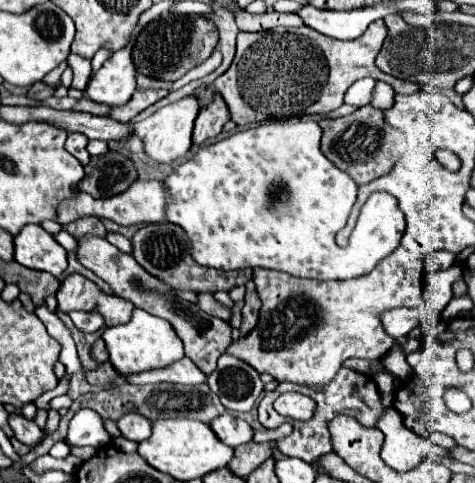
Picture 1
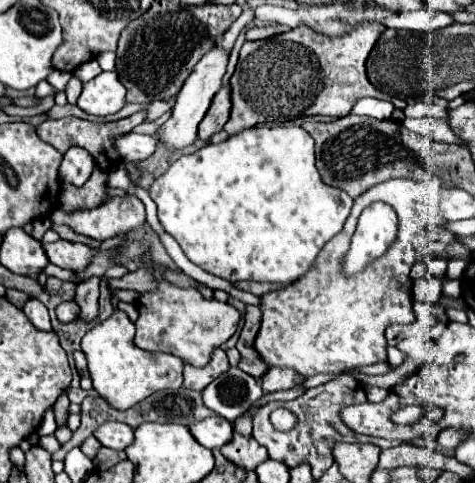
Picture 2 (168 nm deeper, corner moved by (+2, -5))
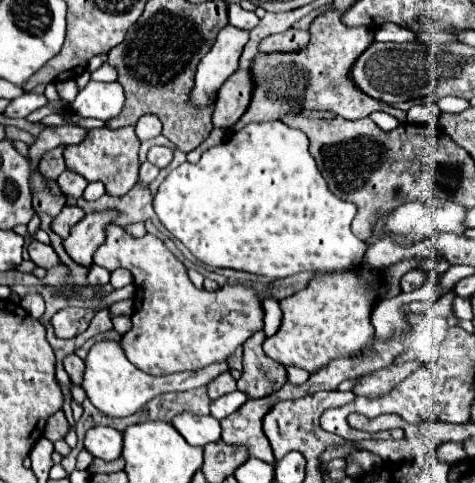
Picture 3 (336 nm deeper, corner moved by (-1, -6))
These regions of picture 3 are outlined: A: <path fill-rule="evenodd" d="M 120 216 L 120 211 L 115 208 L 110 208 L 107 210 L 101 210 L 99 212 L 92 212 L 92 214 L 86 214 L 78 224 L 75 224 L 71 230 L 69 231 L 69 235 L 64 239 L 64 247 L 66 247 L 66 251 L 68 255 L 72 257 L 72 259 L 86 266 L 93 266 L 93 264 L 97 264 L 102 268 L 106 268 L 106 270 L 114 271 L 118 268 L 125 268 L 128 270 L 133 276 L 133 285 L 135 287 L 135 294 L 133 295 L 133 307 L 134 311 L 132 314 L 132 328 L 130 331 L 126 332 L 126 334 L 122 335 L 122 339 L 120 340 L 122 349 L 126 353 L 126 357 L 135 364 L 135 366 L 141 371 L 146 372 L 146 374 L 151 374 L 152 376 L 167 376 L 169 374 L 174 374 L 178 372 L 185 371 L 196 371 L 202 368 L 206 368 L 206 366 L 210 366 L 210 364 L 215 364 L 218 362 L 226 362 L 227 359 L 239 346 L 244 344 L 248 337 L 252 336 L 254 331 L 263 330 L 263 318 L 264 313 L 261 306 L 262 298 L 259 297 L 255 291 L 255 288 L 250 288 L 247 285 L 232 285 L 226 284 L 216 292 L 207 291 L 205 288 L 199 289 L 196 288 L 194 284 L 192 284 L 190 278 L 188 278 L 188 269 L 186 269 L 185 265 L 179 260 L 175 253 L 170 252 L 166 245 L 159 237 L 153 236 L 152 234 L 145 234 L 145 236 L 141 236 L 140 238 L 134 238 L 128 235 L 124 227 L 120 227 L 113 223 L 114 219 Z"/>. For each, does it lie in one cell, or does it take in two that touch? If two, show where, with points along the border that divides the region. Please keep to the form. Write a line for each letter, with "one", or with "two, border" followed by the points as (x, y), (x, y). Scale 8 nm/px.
A: two, border (113, 223), (110, 223), (105, 228), (105, 238), (93, 253), (93, 263)

